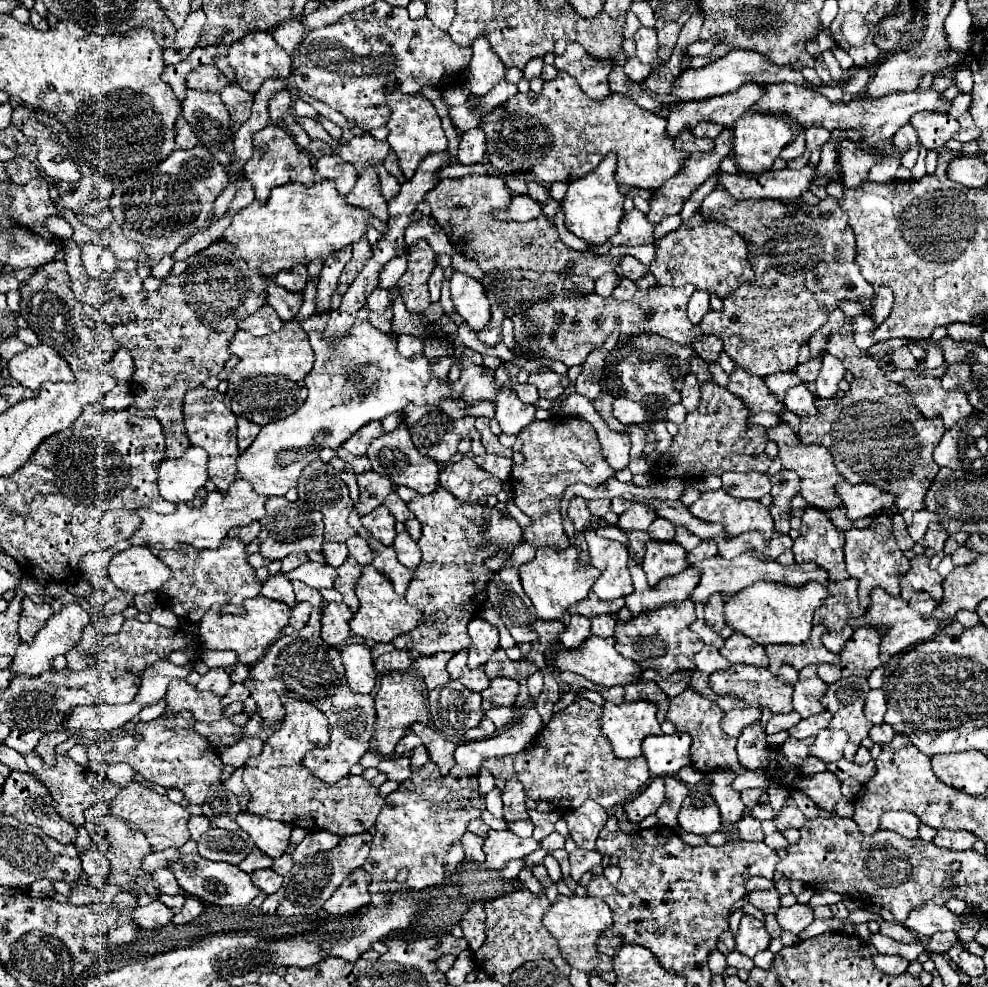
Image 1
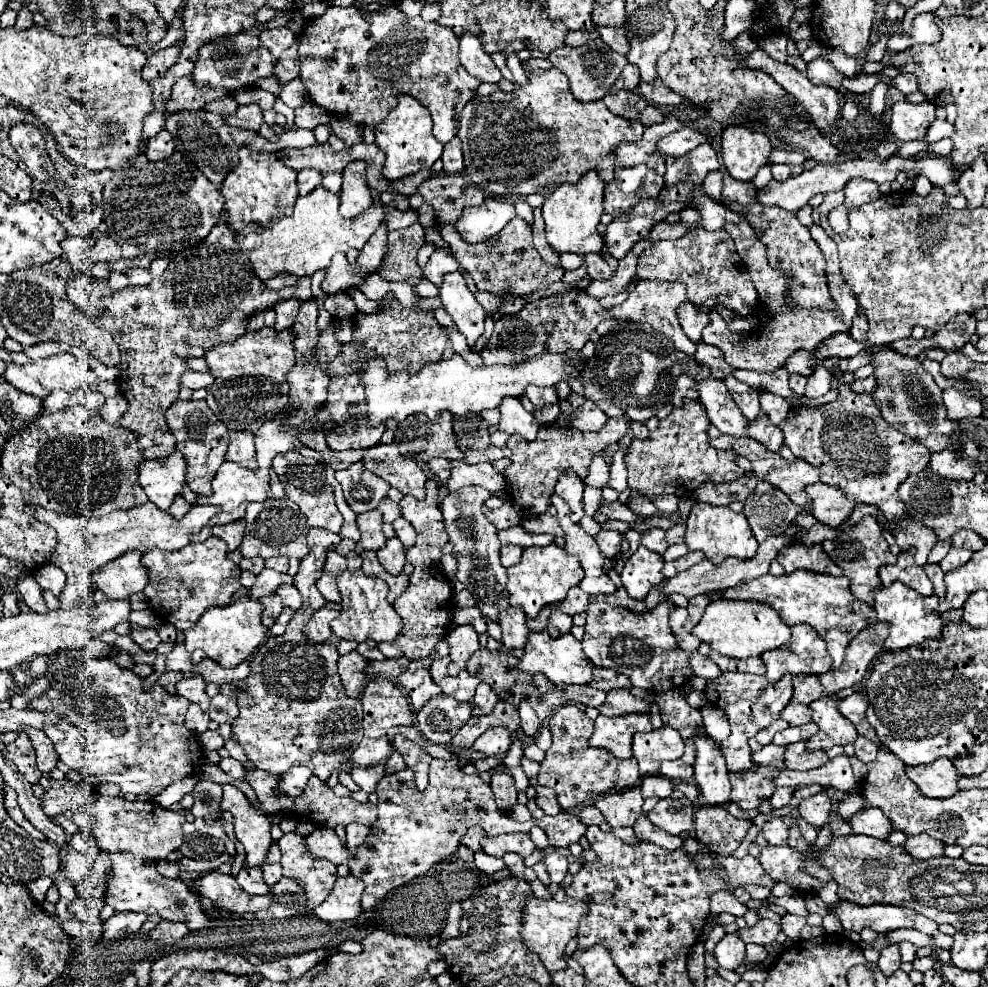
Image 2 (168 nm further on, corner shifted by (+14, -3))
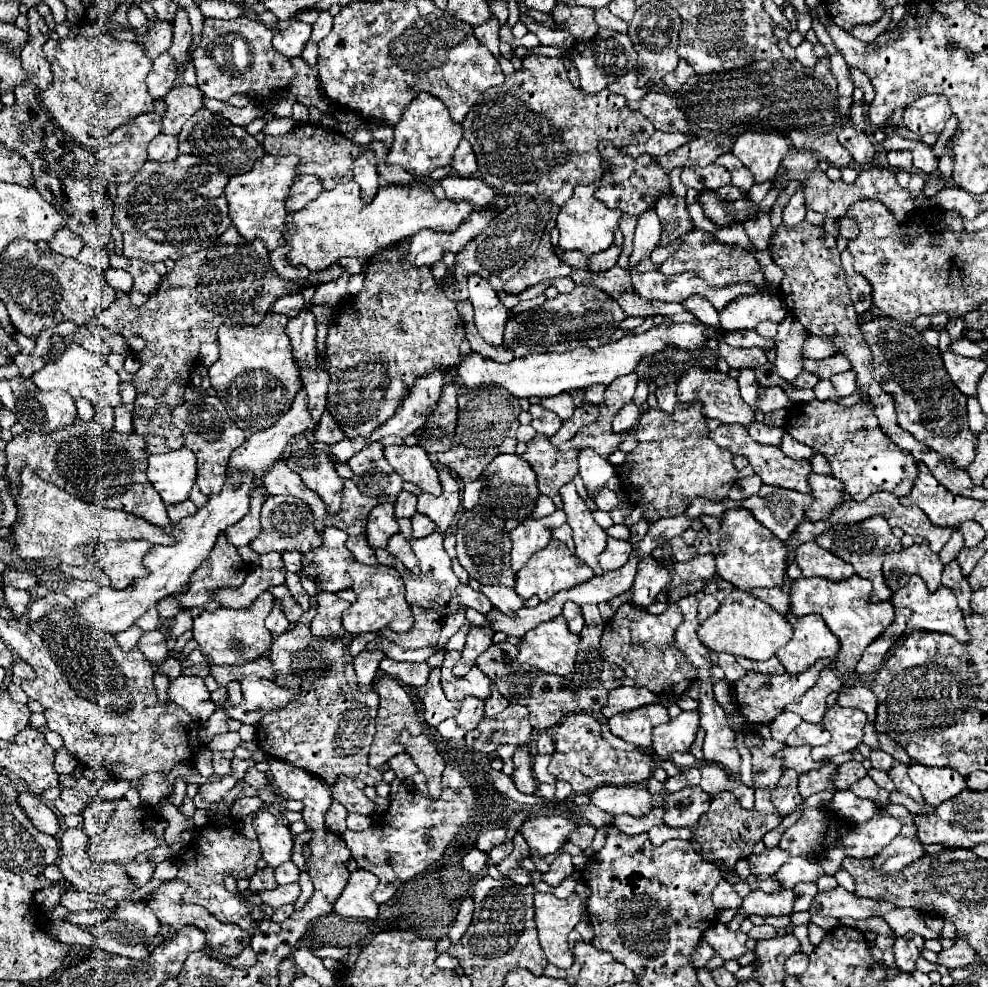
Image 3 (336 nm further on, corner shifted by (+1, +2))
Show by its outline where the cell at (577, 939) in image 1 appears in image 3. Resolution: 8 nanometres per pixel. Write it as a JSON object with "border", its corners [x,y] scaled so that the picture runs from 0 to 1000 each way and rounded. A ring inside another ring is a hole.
{"border":[[[541,905],[541,935],[556,976],[568,982],[580,978],[580,966],[574,957],[574,947],[588,933],[590,923],[592,907],[578,905],[572,911],[564,911],[558,905]]]}

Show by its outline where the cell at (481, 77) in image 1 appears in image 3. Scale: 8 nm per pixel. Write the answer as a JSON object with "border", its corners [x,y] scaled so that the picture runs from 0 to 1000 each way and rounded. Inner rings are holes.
{"border":[[[497,15],[497,19],[485,27],[481,27],[481,37],[495,48],[495,52],[505,60],[505,19],[501,15]]]}

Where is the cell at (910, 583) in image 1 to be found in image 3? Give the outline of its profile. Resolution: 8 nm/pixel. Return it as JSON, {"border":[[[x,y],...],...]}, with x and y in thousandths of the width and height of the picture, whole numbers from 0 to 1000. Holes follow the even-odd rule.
{"border":[[[938,550],[912,556],[910,560],[898,560],[894,568],[894,585],[904,601],[916,593],[916,583],[926,581],[938,591],[940,599],[946,599],[952,593],[952,579],[950,562],[944,560]]]}

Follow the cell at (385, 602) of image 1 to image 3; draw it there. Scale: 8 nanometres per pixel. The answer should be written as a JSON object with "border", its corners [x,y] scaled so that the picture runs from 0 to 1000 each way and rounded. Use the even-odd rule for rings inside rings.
{"border":[[[359,568],[353,574],[353,583],[357,587],[355,597],[359,599],[361,609],[347,621],[347,635],[355,643],[365,643],[371,639],[382,641],[386,635],[394,635],[402,641],[410,641],[416,637],[418,621],[416,621],[416,613],[410,609],[410,593],[402,576],[392,572],[371,574]]]}

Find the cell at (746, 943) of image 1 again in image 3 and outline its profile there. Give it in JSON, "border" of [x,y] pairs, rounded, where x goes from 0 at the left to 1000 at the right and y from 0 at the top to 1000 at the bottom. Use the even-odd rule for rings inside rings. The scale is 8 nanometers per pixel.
{"border":[[[724,935],[724,939],[718,939],[712,947],[712,955],[720,957],[732,974],[738,974],[738,972],[746,974],[756,964],[754,953],[756,953],[756,947],[752,943],[738,943],[736,937],[732,935]]]}

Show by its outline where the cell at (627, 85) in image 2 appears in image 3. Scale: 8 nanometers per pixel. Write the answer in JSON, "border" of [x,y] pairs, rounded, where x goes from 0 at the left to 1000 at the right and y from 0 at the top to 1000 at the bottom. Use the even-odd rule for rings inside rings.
{"border":[[[645,70],[637,71],[633,76],[627,79],[627,82],[622,82],[618,88],[614,88],[616,92],[620,92],[620,94],[629,94],[629,96],[633,96],[637,102],[639,100],[649,100],[651,96],[653,96],[653,92],[657,92],[657,90],[647,90],[645,88],[645,80],[647,79],[647,72]]]}

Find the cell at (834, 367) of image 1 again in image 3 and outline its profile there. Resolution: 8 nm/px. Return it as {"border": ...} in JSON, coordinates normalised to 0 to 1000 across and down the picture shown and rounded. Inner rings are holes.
{"border":[[[855,376],[855,378],[847,378],[841,382],[841,388],[847,396],[847,402],[857,402],[865,396],[865,378],[863,376]]]}

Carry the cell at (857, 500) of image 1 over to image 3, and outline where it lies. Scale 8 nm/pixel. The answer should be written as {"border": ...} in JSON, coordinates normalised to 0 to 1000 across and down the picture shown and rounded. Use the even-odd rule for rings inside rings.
{"border":[[[821,477],[821,481],[817,483],[817,489],[821,493],[823,510],[821,510],[821,514],[817,514],[815,528],[837,526],[841,522],[841,518],[855,508],[853,506],[853,489],[847,483],[827,481]]]}

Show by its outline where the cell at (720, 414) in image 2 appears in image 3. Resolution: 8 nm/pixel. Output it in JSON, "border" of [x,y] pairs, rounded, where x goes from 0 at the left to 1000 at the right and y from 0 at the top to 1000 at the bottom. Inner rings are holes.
{"border":[[[762,429],[760,433],[756,433],[756,437],[758,437],[758,441],[766,447],[766,449],[770,449],[770,451],[786,451],[788,453],[788,449],[790,449],[790,443],[793,443],[793,435],[784,435],[784,433],[778,433],[778,431],[774,431],[774,429]]]}

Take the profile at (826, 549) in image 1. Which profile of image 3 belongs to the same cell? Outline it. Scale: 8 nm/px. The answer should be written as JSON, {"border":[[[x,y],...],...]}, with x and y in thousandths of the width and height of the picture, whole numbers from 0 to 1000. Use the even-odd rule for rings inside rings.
{"border":[[[819,548],[819,550],[813,550],[811,554],[807,554],[805,568],[813,579],[813,585],[831,585],[831,587],[839,587],[839,589],[853,589],[853,587],[859,587],[861,583],[865,583],[865,576],[859,570],[855,570],[849,564],[841,562],[839,558],[831,556],[825,548]]]}

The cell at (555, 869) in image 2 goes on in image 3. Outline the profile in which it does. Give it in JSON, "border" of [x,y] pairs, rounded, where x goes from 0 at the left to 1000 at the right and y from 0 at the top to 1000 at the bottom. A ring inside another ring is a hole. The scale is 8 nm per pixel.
{"border":[[[566,864],[564,870],[558,874],[556,882],[548,887],[548,891],[558,897],[558,899],[564,899],[572,889],[576,889],[578,884],[582,882],[580,878],[580,872],[578,872],[578,866],[576,864]]]}

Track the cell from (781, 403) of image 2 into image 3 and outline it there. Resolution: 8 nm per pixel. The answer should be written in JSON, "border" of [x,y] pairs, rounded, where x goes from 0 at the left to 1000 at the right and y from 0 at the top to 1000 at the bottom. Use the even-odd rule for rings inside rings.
{"border":[[[786,390],[774,392],[770,404],[766,406],[766,414],[768,414],[772,420],[776,420],[776,418],[782,416],[782,414],[797,412],[797,406],[799,406],[799,402],[797,402],[797,398],[795,398],[790,392],[786,392]]]}

